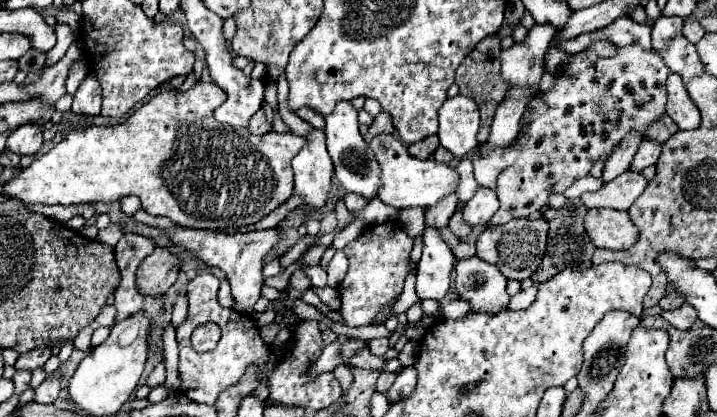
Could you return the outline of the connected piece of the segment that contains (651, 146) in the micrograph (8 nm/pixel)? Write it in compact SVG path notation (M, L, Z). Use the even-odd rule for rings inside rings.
M644 140L632 160L632 166L630 170L632 172L642 172L646 166L652 166L656 164L656 160L660 158L660 152L662 152L662 144L660 142L652 142L652 140Z

